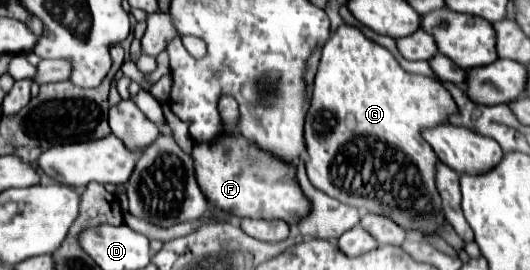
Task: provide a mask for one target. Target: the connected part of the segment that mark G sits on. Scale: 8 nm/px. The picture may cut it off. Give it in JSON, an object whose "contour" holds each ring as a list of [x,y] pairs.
{"contour":[[[341,24],[323,48],[305,116],[307,176],[315,188],[339,202],[383,214],[405,230],[433,234],[435,228],[445,222],[445,216],[435,188],[437,156],[421,138],[421,128],[445,122],[455,110],[457,106],[451,94],[437,78],[407,74],[387,48],[369,40],[359,28]]]}

